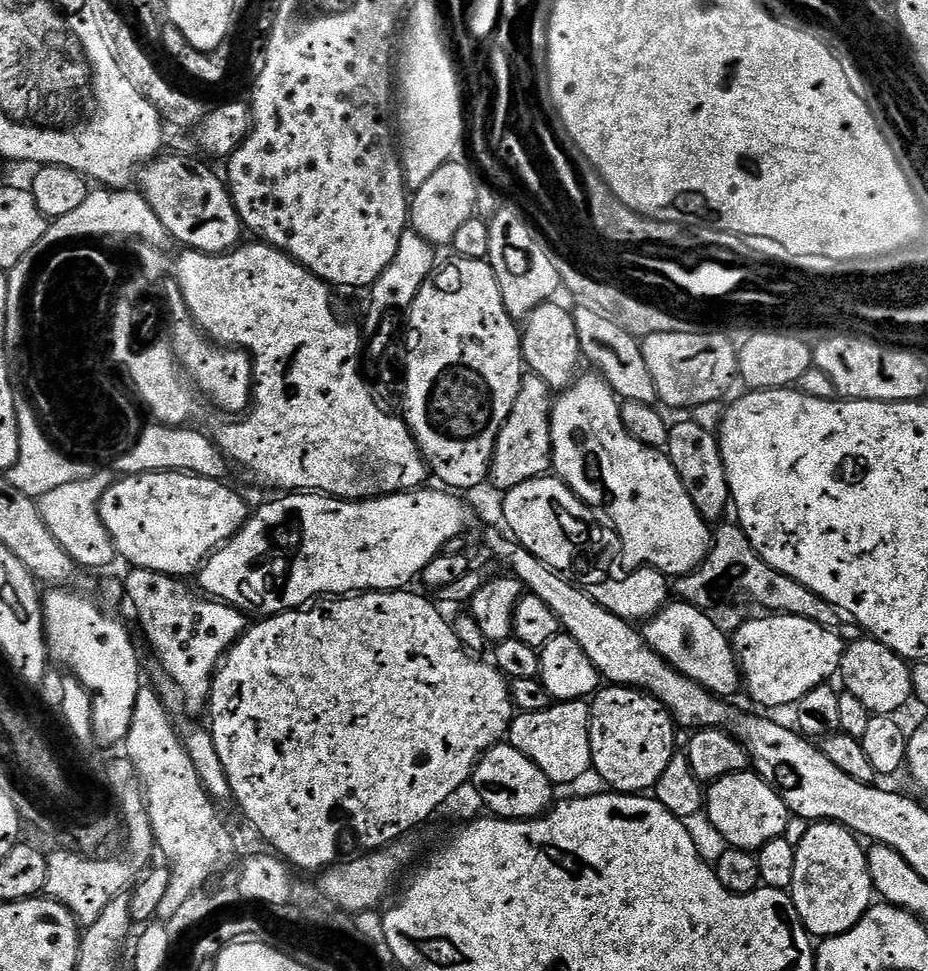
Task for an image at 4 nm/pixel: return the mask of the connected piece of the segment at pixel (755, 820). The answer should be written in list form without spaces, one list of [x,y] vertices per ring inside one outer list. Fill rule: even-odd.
[[[755,771],[732,772],[728,776],[723,776],[721,780],[713,780],[706,788],[706,817],[712,823],[712,828],[725,841],[723,842],[730,848],[741,848],[747,852],[756,852],[766,842],[778,838],[784,834],[790,819],[790,813],[786,802],[782,802],[779,794],[770,787],[769,784]]]

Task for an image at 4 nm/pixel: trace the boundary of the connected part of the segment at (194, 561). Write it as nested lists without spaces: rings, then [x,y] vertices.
[[[149,472],[141,476],[125,476],[118,480],[117,484],[116,481],[109,483],[108,488],[104,492],[104,497],[100,500],[100,517],[106,526],[106,530],[110,534],[112,545],[116,547],[119,559],[121,561],[129,560],[129,565],[131,565],[132,568],[145,568],[146,570],[161,572],[167,576],[188,578],[191,572],[192,575],[199,573],[200,569],[204,567],[204,561],[207,560],[221,544],[228,543],[228,541],[240,531],[240,527],[247,522],[250,515],[250,507],[248,508],[247,502],[224,480],[202,478],[201,476],[192,475],[190,472]]]

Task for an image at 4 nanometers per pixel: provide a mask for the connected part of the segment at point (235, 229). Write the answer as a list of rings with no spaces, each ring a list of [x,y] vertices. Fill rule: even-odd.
[[[161,154],[144,165],[138,176],[138,188],[150,202],[154,214],[162,218],[162,226],[166,226],[166,230],[177,245],[184,244],[180,246],[193,252],[205,252],[211,256],[218,256],[221,252],[231,252],[242,240],[240,215],[236,213],[232,193],[229,185],[221,177],[220,180],[206,165],[199,164],[188,156]]]

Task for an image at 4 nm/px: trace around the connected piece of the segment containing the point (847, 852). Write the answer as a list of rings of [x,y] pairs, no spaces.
[[[809,823],[802,842],[796,845],[790,895],[809,936],[827,938],[851,930],[874,903],[866,848],[856,833],[841,824]]]

